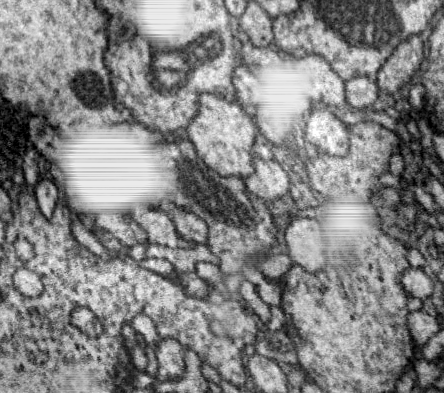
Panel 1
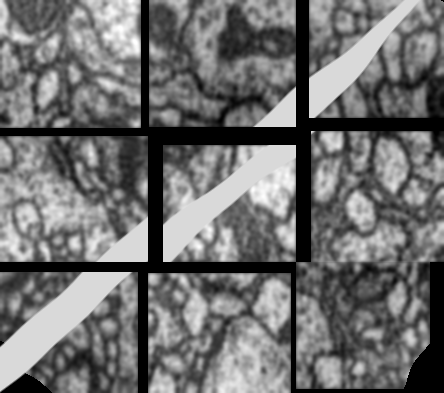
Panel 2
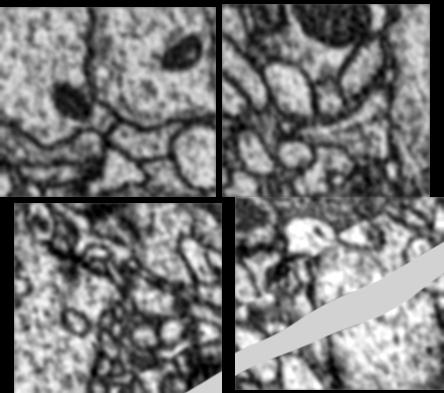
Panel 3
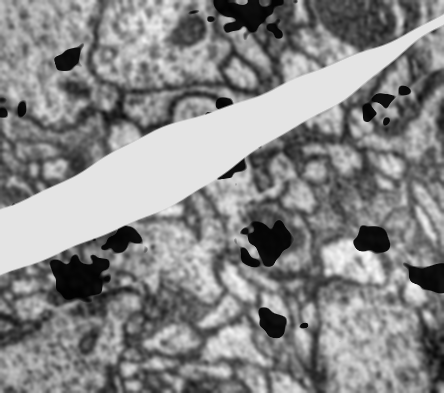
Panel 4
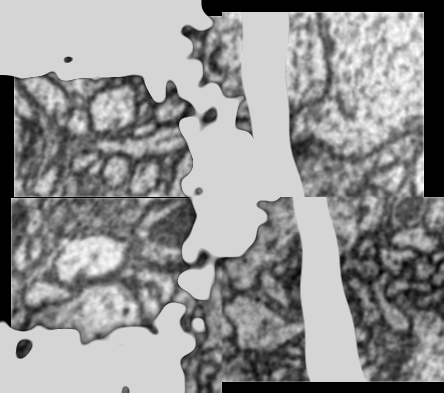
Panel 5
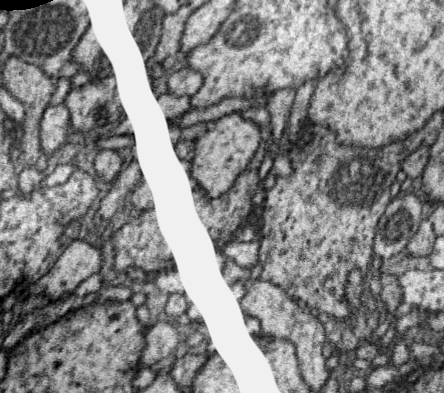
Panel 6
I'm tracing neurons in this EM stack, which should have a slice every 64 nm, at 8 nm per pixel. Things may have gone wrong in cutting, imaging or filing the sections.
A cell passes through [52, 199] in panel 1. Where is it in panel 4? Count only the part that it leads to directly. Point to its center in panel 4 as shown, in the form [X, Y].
[19, 194]

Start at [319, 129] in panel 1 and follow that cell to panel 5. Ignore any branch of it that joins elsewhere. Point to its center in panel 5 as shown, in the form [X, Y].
[116, 168]

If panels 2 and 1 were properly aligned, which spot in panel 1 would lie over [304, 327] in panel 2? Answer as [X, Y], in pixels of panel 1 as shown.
[366, 255]

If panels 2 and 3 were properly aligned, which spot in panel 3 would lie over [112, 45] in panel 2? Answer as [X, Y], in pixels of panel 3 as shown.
[46, 137]

